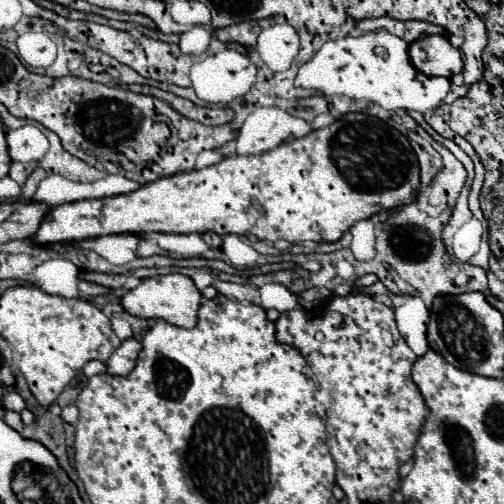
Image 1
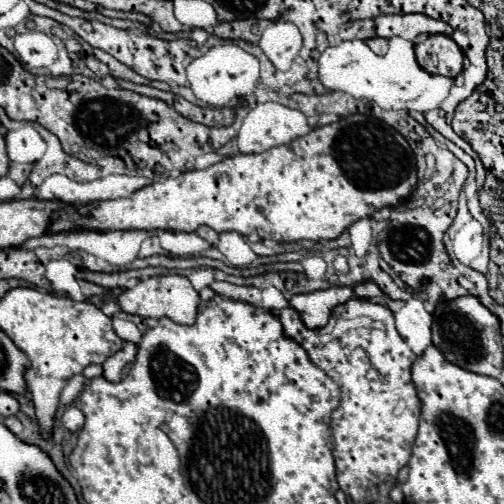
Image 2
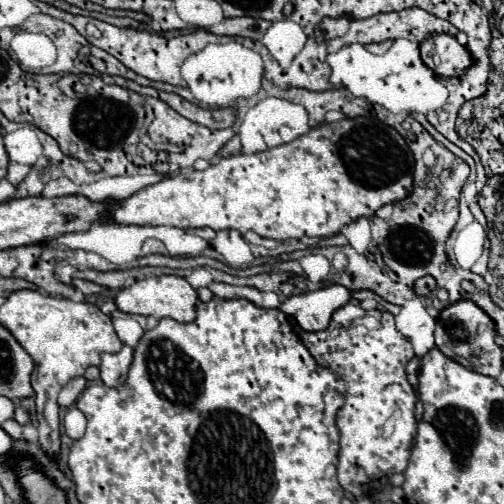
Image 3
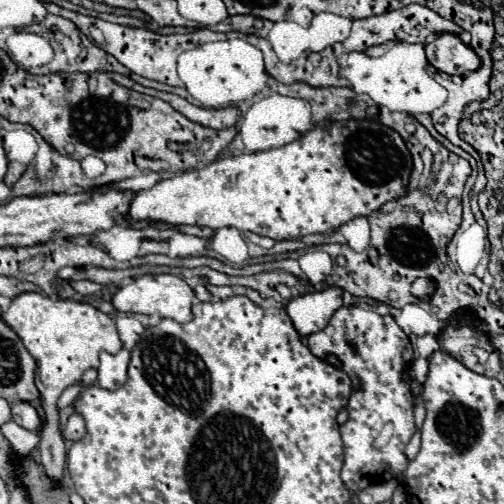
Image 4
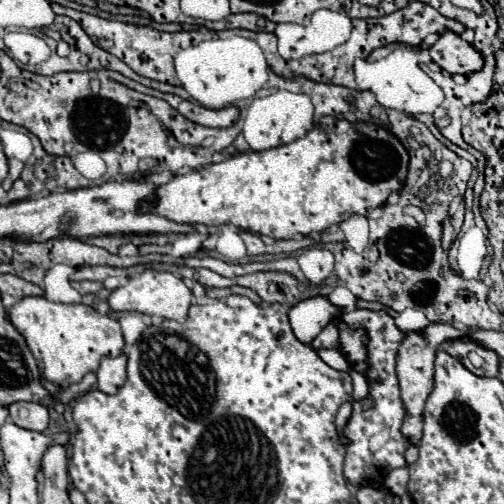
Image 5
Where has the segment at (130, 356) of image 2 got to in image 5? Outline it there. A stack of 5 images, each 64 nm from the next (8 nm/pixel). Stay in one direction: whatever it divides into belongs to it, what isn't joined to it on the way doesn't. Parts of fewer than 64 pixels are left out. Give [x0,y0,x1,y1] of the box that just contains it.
[96,356,126,394]

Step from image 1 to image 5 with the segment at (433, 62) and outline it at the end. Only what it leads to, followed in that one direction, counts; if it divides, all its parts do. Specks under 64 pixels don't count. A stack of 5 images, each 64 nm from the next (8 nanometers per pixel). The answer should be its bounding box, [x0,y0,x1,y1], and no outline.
[430,32,484,74]

